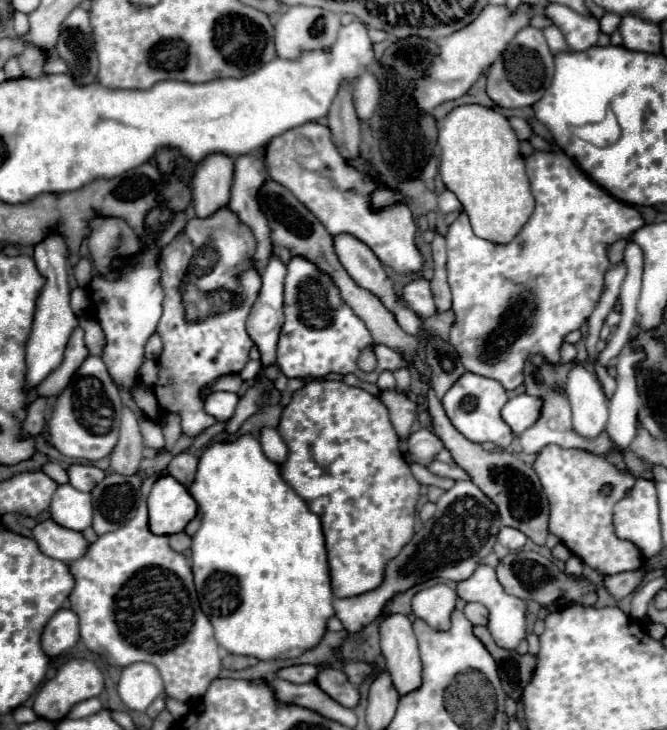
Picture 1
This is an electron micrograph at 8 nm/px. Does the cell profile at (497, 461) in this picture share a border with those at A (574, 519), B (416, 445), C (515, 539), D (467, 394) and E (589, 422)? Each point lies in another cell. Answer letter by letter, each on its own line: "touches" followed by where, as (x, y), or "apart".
A: touches (545, 494)
B: touches (436, 436)
C: touches (517, 529)
D: touches (456, 427)
E: apart

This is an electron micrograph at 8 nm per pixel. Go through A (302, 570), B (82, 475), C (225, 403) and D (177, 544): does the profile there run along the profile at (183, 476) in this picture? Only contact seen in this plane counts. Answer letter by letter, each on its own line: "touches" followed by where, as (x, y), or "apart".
A: touches (194, 472)
B: apart
C: apart
D: apart

